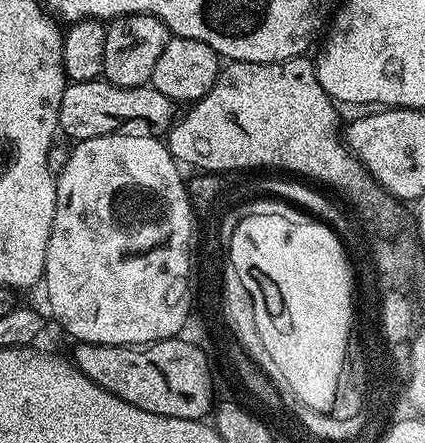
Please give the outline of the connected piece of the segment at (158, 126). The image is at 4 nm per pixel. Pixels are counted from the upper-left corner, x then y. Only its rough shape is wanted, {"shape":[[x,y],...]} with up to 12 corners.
{"shape":[[69,82],[58,128],[72,141],[164,137],[177,104],[150,85]]}

